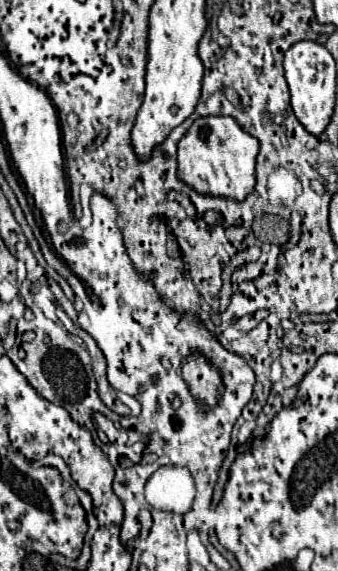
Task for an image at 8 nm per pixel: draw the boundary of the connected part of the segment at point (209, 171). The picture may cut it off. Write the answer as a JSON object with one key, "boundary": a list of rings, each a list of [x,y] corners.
{"boundary":[[[231,116],[197,118],[187,134],[179,140],[177,174],[189,188],[203,196],[221,196],[245,200],[255,188],[255,158],[259,152],[257,138],[243,132]]]}

